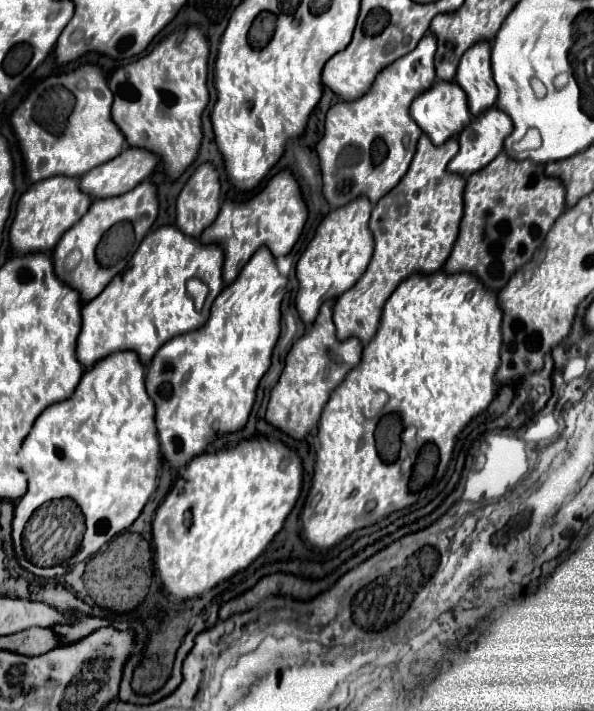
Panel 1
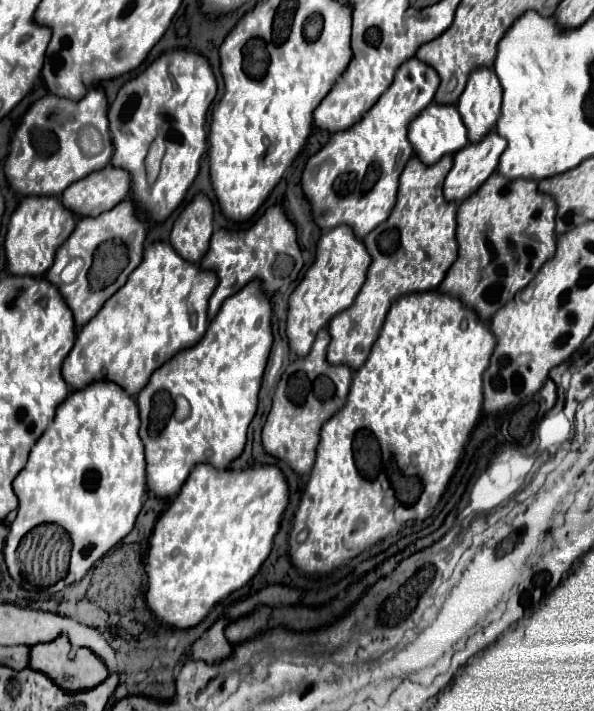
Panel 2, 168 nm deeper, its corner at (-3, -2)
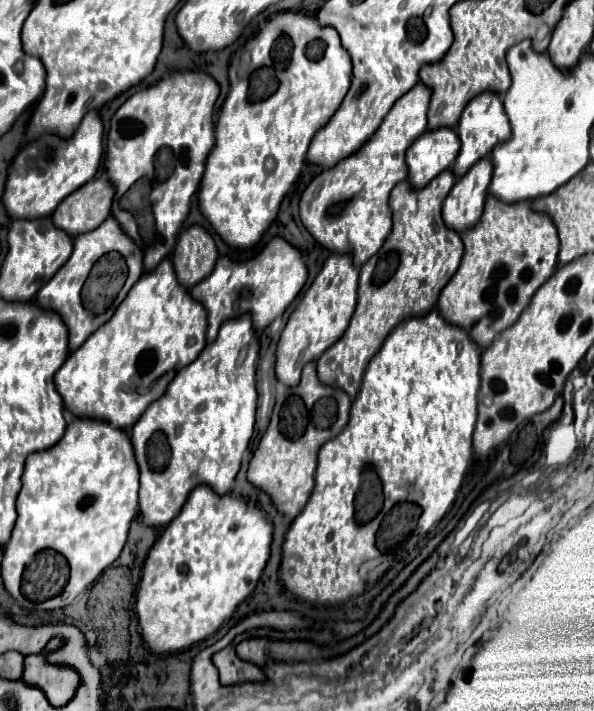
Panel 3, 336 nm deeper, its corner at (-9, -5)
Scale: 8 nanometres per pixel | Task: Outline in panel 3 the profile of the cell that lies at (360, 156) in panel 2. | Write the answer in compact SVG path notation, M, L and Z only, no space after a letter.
M416 84L410 92L396 100L374 136L352 156L324 170L310 182L300 198L300 220L318 244L336 254L350 254L360 268L384 244L392 228L392 212L388 206L390 190L406 180L406 148L426 132L426 112L430 90Z

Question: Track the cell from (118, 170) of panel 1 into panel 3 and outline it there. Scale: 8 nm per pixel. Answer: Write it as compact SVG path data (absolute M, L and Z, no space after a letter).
M94 178L78 192L72 192L50 216L54 226L72 238L98 228L108 216L114 198L114 186L104 178Z

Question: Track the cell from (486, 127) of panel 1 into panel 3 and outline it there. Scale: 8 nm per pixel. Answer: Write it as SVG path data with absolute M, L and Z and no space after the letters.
M482 158L478 164L474 164L474 168L466 172L466 176L456 180L442 206L442 218L450 230L464 232L478 224L488 196L490 178L490 158Z

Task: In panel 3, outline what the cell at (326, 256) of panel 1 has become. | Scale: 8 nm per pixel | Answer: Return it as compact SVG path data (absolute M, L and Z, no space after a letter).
M332 254L324 262L320 274L314 278L312 286L300 298L300 304L296 306L294 314L290 314L288 324L280 336L280 342L276 346L276 366L274 366L278 382L292 388L294 384L298 384L302 368L308 362L316 362L326 348L338 342L338 336L346 332L346 324L354 314L356 290L358 290L358 268L352 264L352 256Z

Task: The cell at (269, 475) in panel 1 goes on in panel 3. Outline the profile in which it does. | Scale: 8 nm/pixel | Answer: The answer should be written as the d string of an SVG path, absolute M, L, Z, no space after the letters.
M198 486L190 492L180 514L160 532L156 544L144 560L142 578L136 592L138 632L152 654L168 656L190 648L212 636L238 608L238 604L252 594L260 574L270 556L272 524L264 512L234 494L218 496L212 488Z

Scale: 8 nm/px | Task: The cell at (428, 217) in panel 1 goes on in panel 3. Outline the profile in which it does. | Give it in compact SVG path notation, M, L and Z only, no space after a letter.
M446 170L438 180L434 180L434 184L428 184L418 192L414 192L406 180L396 184L390 192L392 232L384 246L360 268L358 304L346 334L316 362L318 380L322 384L342 388L350 398L356 398L368 362L398 322L428 314L436 308L438 294L458 270L464 254L460 234L448 230L440 214L442 200L448 196L452 186L454 174Z

